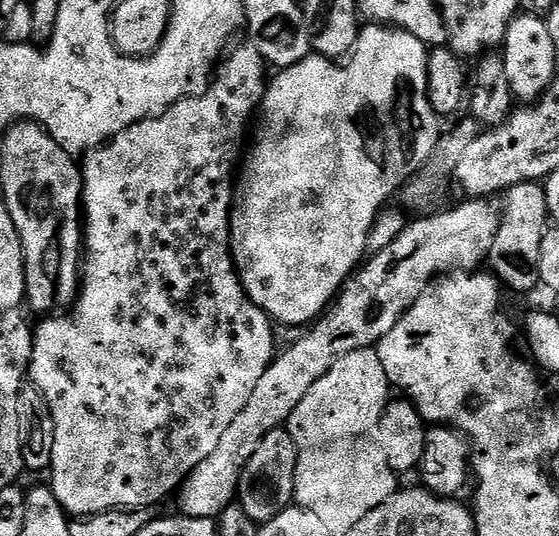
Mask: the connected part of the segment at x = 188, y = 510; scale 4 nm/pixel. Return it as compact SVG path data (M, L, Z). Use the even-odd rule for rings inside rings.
M467 198L462 202L464 204L456 208L448 207L415 218L400 236L393 237L356 271L330 310L307 330L305 336L276 355L261 382L257 382L253 389L245 410L237 414L221 442L217 442L217 450L213 450L213 454L209 454L209 458L205 458L205 462L194 468L179 485L178 511L182 515L206 520L219 518L230 504L236 503L243 471L249 458L257 454L261 438L286 425L293 410L301 406L301 398L311 392L319 376L353 350L375 348L381 337L397 326L399 319L415 305L432 282L456 270L478 269L482 265L479 263L490 257L493 238L497 238L499 229L500 209L496 205L494 208L491 205L494 203L487 198Z

